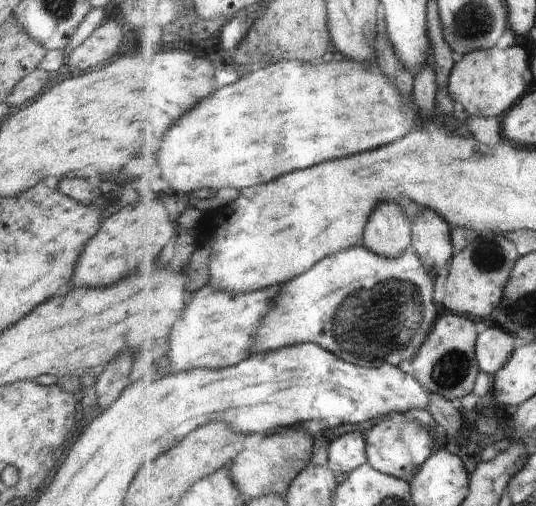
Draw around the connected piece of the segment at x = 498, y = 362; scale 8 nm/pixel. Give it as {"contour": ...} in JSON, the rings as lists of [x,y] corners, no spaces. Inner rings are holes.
{"contour":[[[490,327],[480,335],[479,341],[480,345],[476,349],[480,357],[480,367],[490,374],[498,373],[510,361],[516,345],[520,345],[520,341],[502,327]]]}

